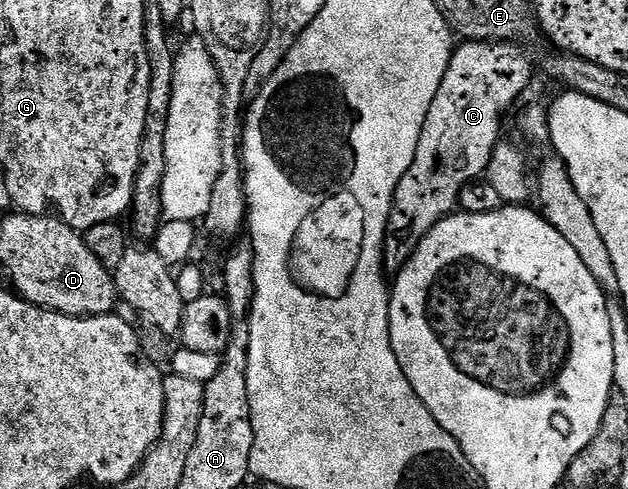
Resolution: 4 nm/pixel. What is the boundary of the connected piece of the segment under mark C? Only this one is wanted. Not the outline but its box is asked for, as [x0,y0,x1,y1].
[393,41,531,257]

